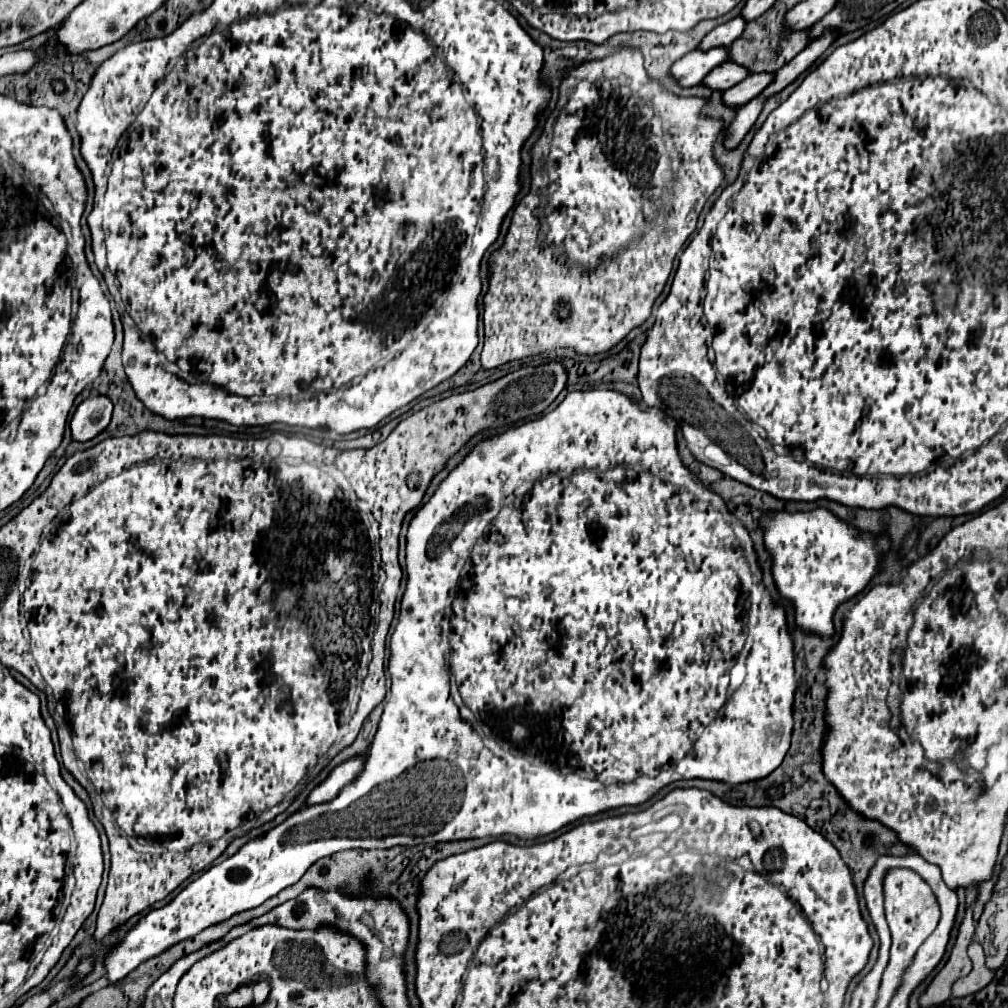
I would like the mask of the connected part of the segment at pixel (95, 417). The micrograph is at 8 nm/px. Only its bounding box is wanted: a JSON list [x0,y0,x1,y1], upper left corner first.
[71,395,113,441]

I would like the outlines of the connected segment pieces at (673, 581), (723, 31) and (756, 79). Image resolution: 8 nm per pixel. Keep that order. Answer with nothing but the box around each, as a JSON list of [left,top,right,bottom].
[[105,388,797,983],[697,17,745,49],[721,73,773,107]]

